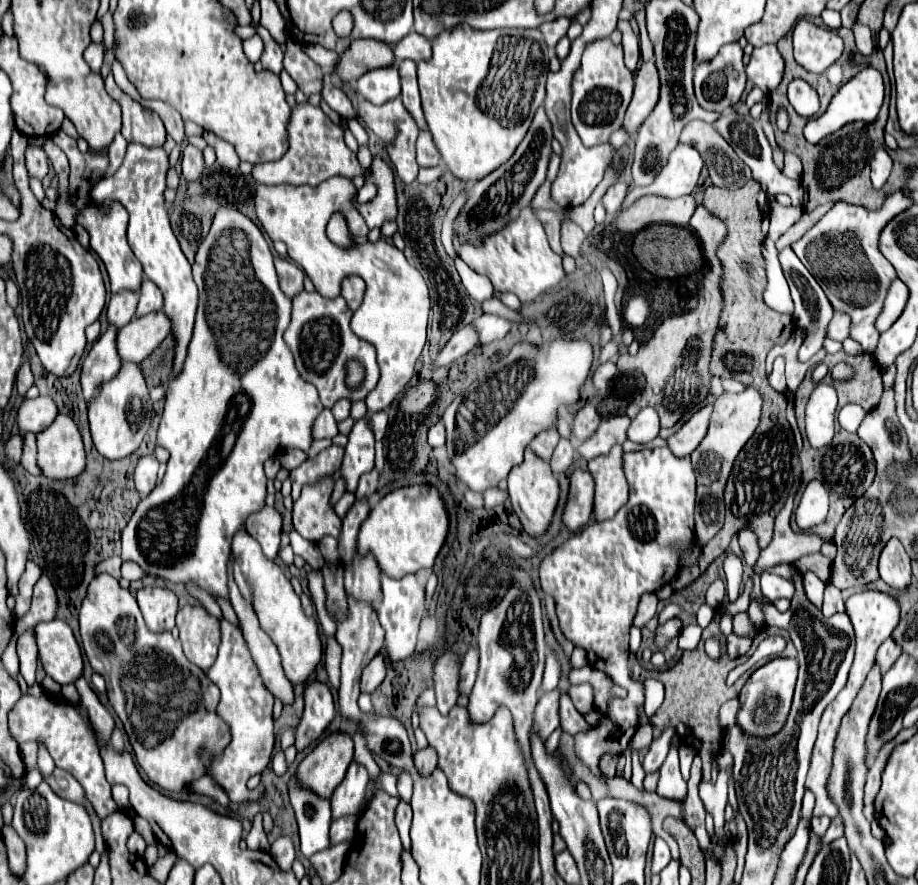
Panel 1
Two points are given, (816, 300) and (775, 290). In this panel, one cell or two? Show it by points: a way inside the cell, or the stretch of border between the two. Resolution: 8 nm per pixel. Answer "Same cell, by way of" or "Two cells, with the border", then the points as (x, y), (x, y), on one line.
Two cells, with the border (779, 252), (779, 261), (781, 262), (783, 275), (787, 280), (790, 289), (790, 296), (794, 303), (793, 316)

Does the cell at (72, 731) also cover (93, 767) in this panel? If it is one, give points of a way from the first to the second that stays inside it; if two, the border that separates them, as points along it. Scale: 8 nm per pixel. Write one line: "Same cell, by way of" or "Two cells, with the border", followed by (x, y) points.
Same cell, by way of (88, 737)

